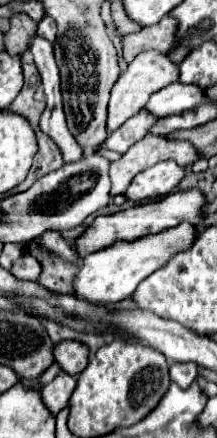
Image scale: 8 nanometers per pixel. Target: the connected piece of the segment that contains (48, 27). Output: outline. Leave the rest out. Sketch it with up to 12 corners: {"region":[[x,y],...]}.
{"region":[[45,16],[37,28],[37,32],[55,40],[57,24],[51,16]]}

